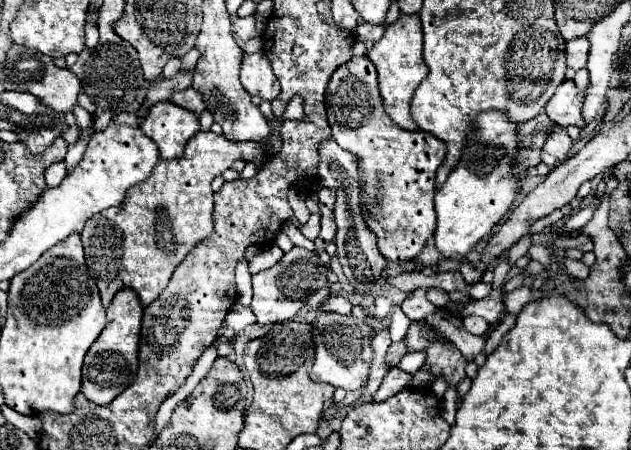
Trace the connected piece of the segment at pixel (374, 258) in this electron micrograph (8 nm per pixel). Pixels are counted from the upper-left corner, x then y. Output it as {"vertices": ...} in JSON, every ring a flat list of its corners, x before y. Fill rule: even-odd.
{"vertices":[[333,139,319,143,319,165,317,165,317,177,321,185,337,191,337,205,335,205,335,217,337,217,337,255,343,265,345,277,355,287,355,295,369,297,371,287,379,281,379,277,385,275,387,259,377,249,375,235,367,229,361,205,359,205,359,181,357,181,357,161,355,155,341,149]]}

